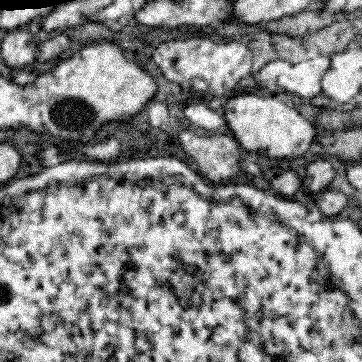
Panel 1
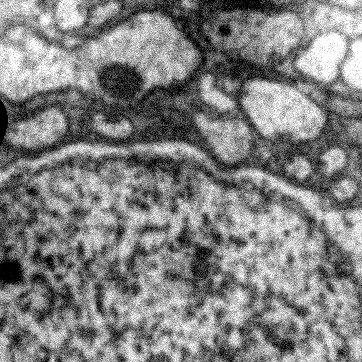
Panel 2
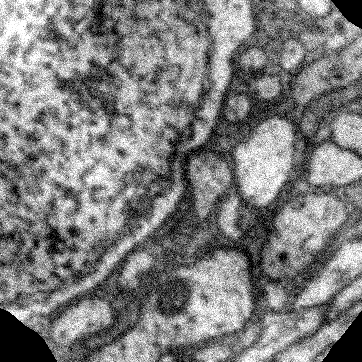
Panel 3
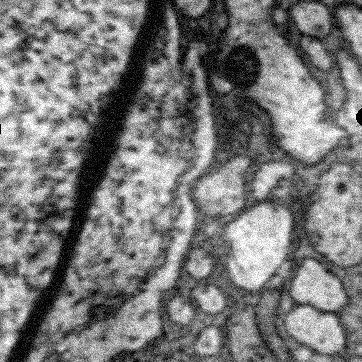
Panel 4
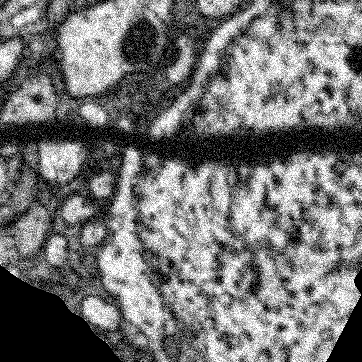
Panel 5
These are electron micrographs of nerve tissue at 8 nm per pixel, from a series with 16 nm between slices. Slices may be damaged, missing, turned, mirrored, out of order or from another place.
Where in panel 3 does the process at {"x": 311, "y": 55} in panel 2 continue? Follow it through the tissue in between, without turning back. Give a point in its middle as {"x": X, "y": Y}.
{"x": 329, "y": 163}

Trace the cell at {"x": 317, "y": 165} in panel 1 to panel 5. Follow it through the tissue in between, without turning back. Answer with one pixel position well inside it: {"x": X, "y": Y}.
{"x": 77, "y": 211}

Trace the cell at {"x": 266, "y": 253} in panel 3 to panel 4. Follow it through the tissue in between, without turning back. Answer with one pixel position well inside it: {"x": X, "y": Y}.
{"x": 336, "y": 222}

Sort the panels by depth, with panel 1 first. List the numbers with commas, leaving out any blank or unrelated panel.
1, 5, 2, 4, 3

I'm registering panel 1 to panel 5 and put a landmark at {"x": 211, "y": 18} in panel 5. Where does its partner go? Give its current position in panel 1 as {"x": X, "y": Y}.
{"x": 19, "y": 167}

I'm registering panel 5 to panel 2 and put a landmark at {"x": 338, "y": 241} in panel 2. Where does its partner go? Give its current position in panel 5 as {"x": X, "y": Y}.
{"x": 138, "y": 255}

